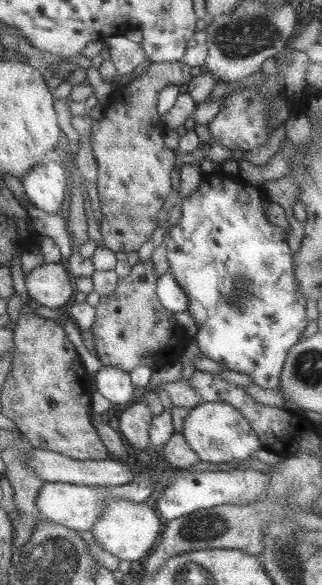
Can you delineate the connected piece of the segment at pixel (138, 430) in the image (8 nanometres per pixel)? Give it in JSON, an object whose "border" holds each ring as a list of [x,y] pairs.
{"border":[[[134,402],[119,416],[119,434],[126,441],[128,448],[138,451],[150,449],[149,427],[154,417],[147,408],[147,403]]]}

